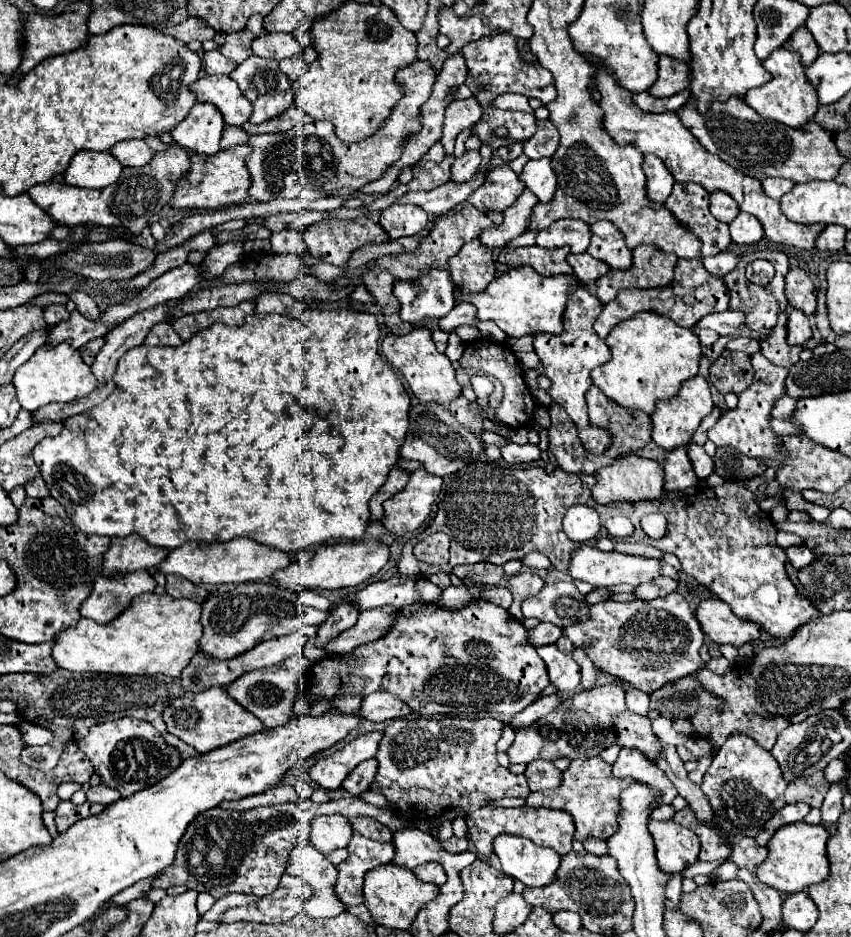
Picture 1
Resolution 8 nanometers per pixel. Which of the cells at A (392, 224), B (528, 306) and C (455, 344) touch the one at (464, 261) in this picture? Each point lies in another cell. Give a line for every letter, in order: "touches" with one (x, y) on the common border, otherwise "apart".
A: apart
B: touches (474, 292)
C: apart

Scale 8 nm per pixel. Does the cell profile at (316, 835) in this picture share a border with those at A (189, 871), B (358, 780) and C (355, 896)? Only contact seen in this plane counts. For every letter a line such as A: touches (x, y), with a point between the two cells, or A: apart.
A: touches (326, 814)
B: apart
C: touches (350, 839)

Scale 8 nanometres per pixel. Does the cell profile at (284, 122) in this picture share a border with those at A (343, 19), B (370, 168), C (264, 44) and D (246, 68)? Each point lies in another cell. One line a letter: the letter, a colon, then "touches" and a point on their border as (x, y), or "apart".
A: touches (303, 110)
B: touches (283, 131)
C: apart
D: touches (272, 118)

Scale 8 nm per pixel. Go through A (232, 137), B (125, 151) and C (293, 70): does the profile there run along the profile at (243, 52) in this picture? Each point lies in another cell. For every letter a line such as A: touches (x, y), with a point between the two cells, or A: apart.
A: apart
B: apart
C: apart

